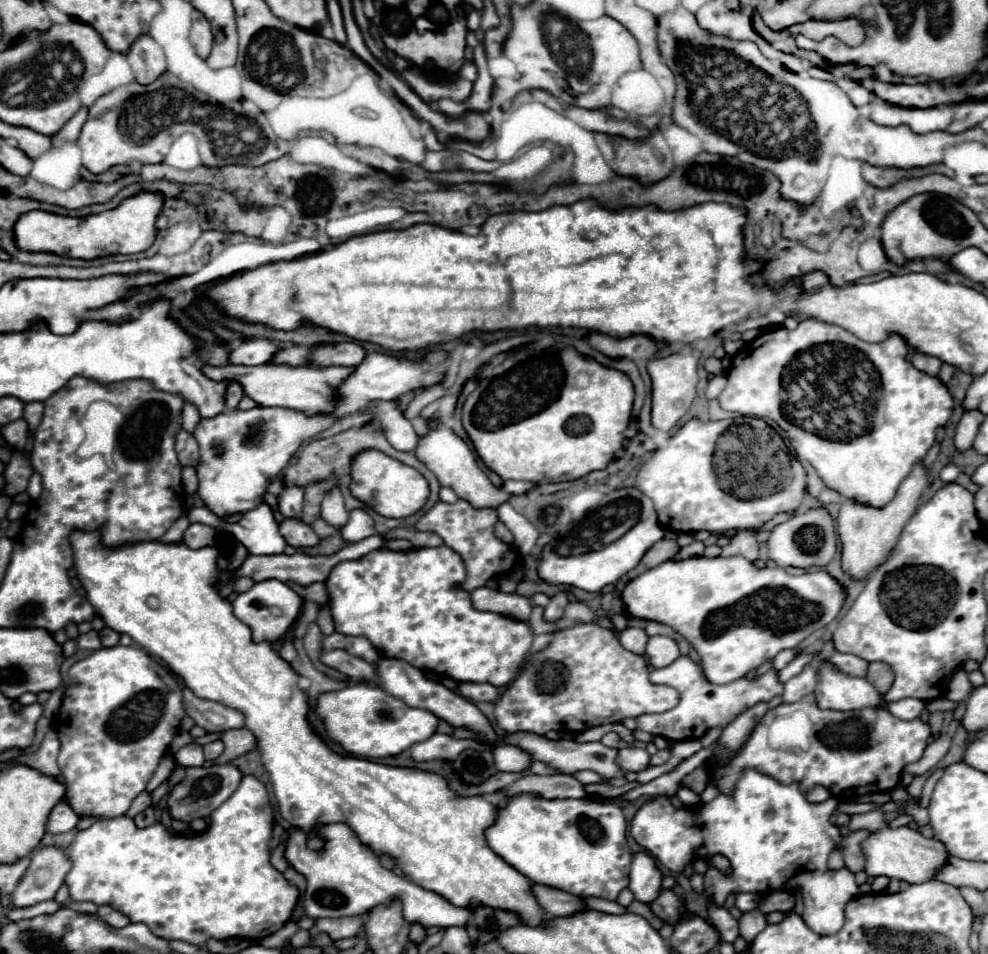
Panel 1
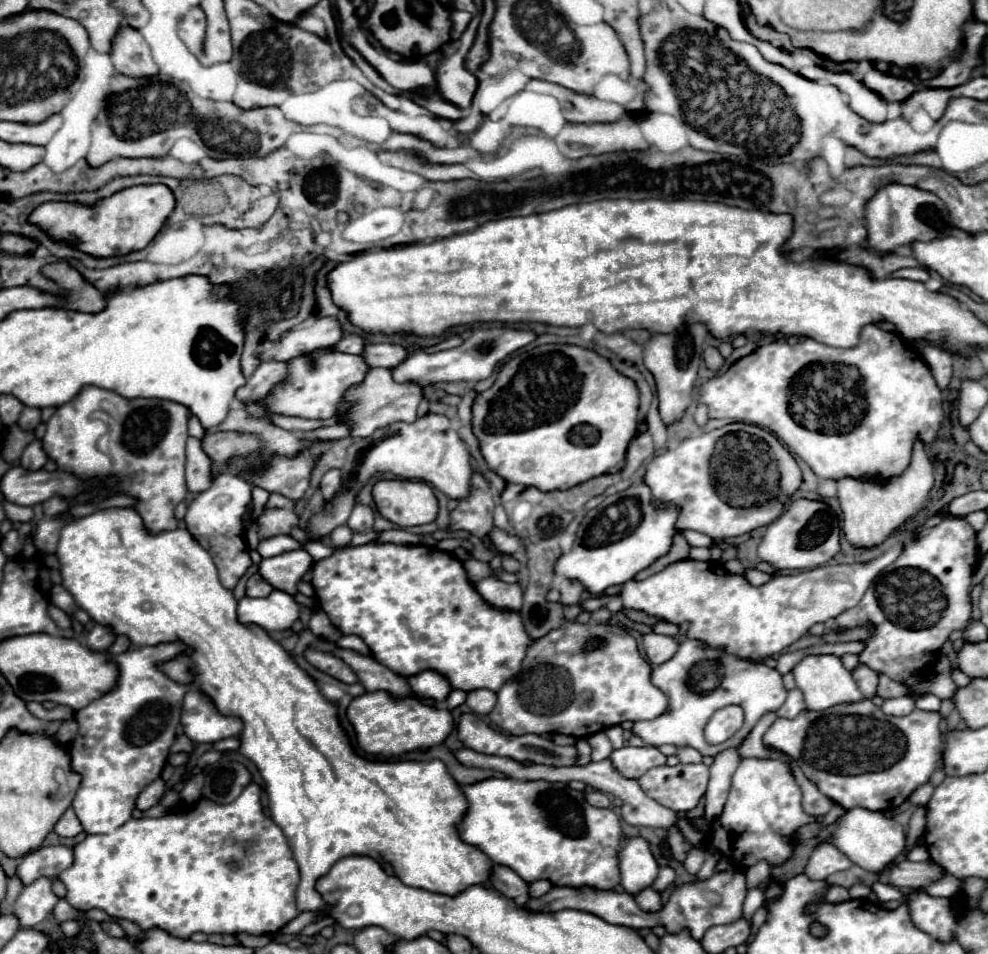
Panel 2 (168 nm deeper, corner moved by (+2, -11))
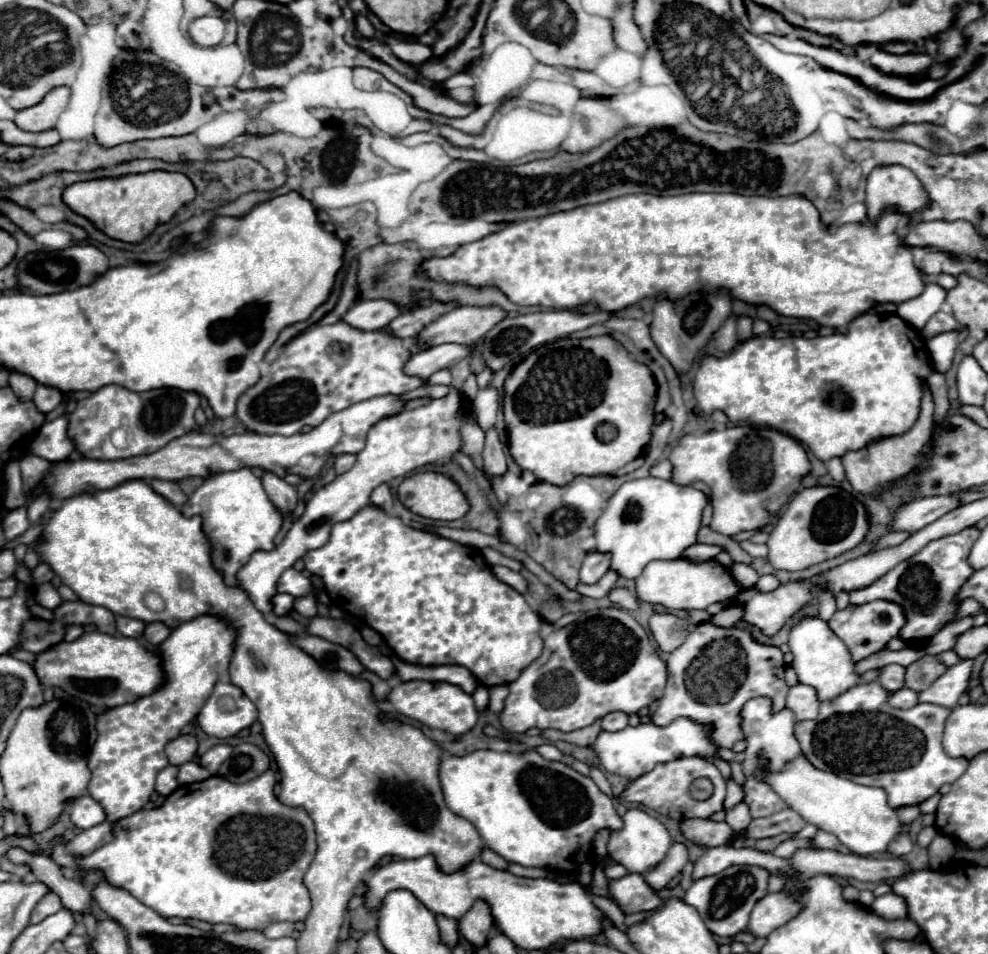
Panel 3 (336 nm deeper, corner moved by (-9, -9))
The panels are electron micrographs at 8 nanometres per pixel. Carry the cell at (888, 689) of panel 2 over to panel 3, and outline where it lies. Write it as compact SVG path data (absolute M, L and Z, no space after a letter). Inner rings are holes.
M924 656L906 668L906 686L916 692L922 692L944 672L946 666L936 656Z

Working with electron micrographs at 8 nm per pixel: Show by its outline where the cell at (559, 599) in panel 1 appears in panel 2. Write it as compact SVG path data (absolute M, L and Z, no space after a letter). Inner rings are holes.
M563 580L561 586L559 586L559 592L561 592L561 598L559 598L559 604L561 606L573 606L581 600L581 584L579 582L569 582L569 580Z

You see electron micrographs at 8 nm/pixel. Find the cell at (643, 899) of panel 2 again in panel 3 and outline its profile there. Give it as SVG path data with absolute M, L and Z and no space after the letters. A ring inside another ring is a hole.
M628 872L618 880L608 880L608 892L624 914L650 912L652 908L660 906L658 892L652 892L652 888L648 888L648 884L644 884L636 872Z

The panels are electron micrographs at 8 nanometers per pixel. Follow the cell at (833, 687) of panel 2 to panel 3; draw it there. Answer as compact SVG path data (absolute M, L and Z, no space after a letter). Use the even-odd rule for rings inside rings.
M804 616L800 618L792 628L788 636L788 646L794 656L792 668L798 674L798 680L802 684L810 684L818 690L820 700L832 700L840 694L844 694L848 688L860 684L860 676L854 672L854 664L850 658L850 652L846 644L830 630L828 622L814 618L814 616Z

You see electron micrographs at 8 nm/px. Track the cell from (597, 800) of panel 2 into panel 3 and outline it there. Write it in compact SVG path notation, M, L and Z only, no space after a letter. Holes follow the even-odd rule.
M678 758L678 760L672 760L672 762L664 762L664 764L658 764L652 772L636 778L624 792L622 792L622 800L626 802L638 802L638 804L644 804L646 808L652 808L656 810L658 814L664 814L664 816L670 816L670 818L676 818L676 820L690 820L690 818L710 818L714 812L720 812L722 810L722 804L724 804L724 796L726 796L726 780L722 778L720 770L710 762L710 760L704 760L704 758ZM696 778L710 778L714 782L714 794L704 800L704 802L698 802L690 796L688 788L692 784L692 780Z

